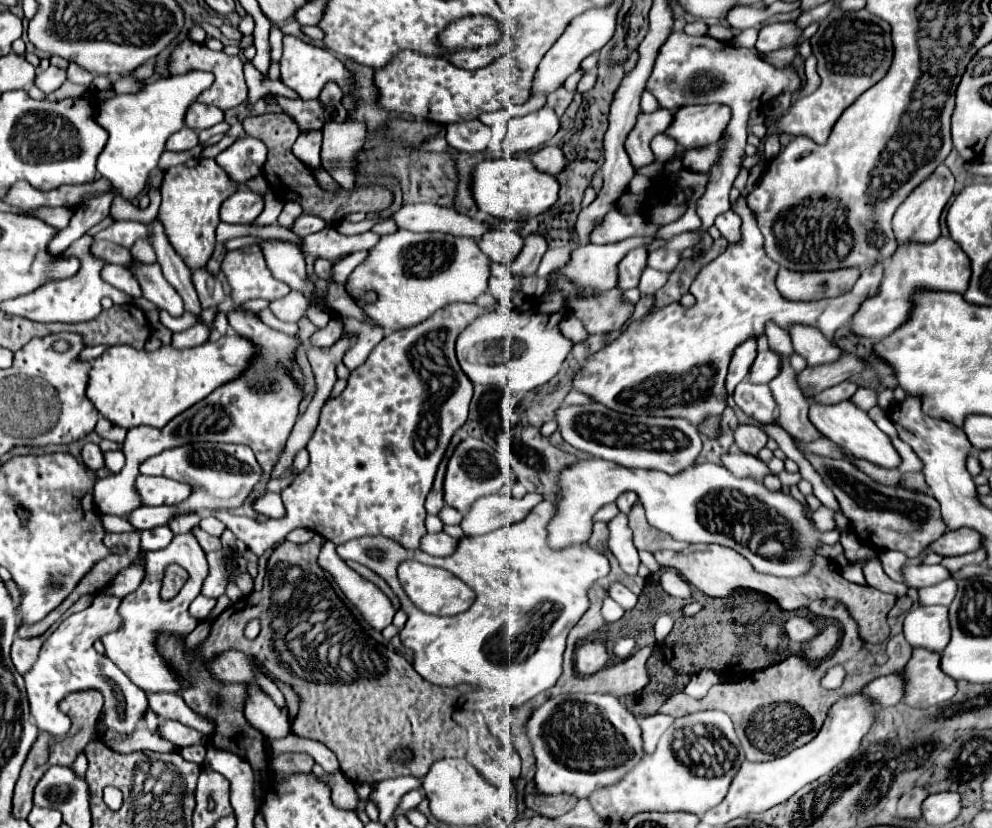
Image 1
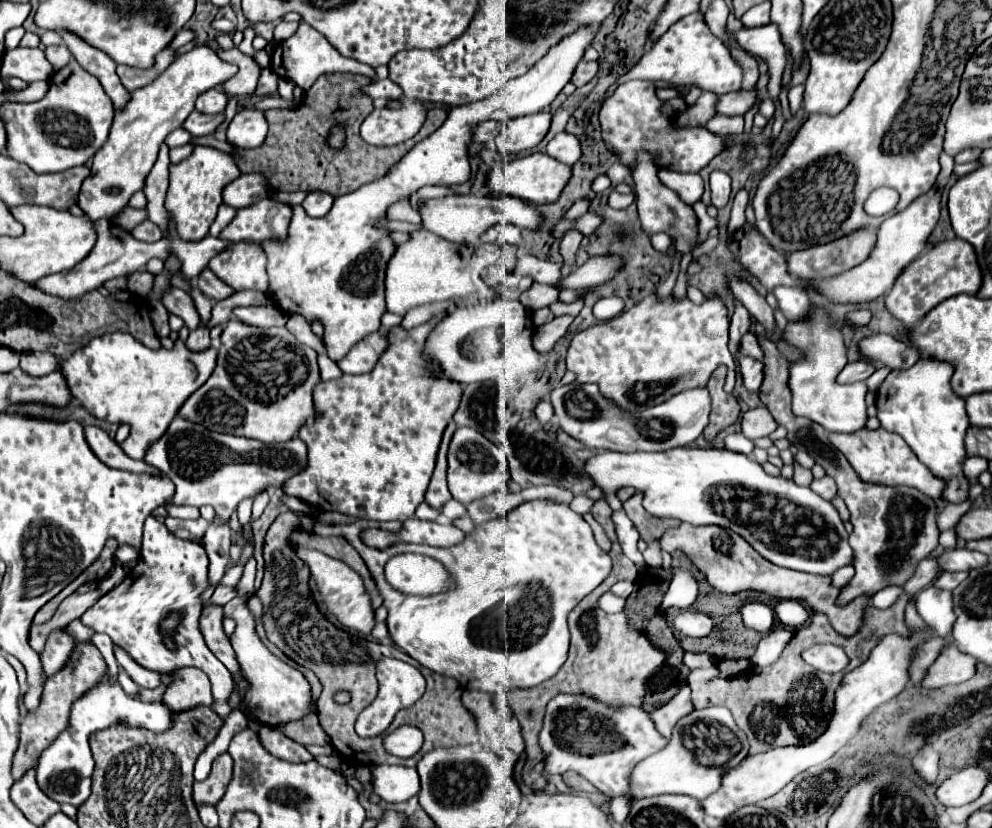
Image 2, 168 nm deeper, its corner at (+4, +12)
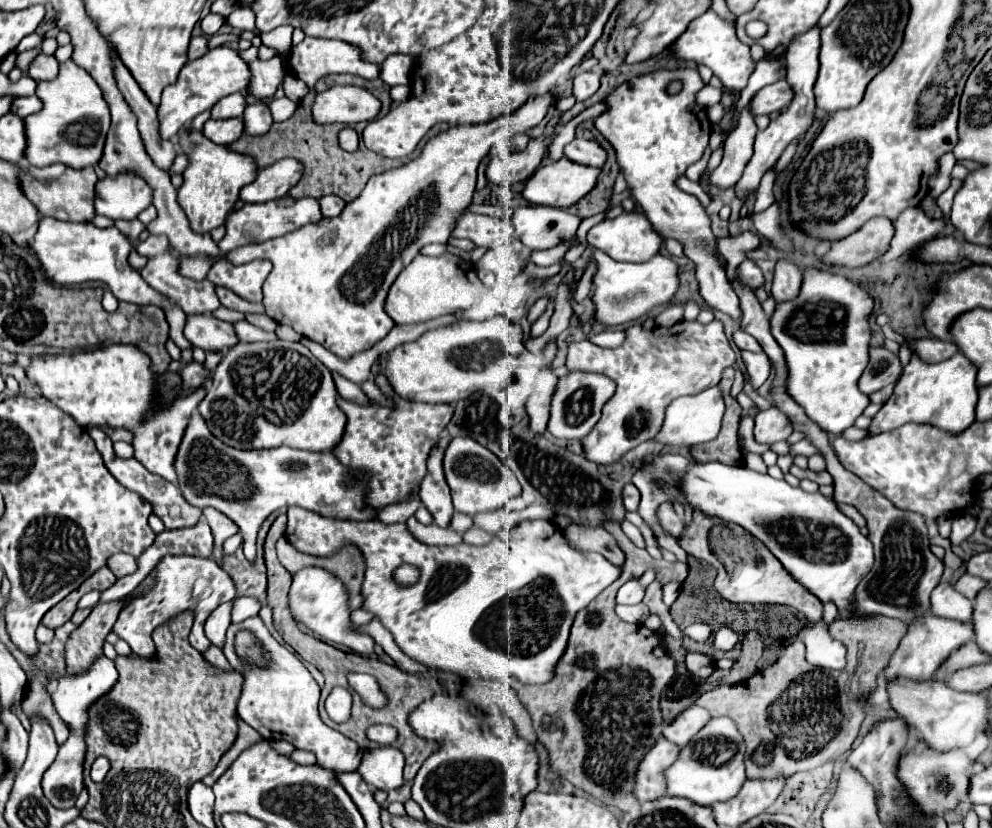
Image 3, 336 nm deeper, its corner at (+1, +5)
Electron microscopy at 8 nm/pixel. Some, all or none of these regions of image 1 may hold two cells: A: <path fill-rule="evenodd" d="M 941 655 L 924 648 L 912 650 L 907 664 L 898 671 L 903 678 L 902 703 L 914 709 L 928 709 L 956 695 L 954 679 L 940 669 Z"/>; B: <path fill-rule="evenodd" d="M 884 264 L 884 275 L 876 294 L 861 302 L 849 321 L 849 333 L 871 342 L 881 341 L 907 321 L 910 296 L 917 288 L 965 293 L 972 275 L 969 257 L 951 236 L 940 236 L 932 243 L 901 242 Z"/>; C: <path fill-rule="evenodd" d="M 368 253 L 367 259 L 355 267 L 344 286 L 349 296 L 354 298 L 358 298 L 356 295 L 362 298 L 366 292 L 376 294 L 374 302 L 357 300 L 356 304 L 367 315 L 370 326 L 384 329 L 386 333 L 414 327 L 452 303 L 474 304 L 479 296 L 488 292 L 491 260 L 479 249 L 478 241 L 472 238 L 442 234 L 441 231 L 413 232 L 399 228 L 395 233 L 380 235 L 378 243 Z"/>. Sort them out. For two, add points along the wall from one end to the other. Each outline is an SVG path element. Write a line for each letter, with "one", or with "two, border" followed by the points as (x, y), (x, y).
A: one
B: one
C: one

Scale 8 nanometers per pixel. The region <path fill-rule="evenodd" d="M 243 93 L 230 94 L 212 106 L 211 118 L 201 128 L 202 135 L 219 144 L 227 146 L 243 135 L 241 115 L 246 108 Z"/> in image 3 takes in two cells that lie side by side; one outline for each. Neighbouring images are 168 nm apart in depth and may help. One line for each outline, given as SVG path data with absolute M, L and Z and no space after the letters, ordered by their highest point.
M243 93L230 94L212 106L210 110L211 118L230 119L241 117L246 105L246 98Z
M241 117L230 119L209 118L201 128L202 135L219 144L227 146L243 135L243 121Z

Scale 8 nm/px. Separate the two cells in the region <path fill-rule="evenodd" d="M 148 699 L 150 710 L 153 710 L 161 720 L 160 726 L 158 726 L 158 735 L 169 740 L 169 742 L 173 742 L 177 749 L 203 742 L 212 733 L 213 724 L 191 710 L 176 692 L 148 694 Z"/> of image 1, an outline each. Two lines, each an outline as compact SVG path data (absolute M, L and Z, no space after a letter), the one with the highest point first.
M176 692L148 694L148 699L150 710L153 710L161 721L178 721L178 723L202 731L206 737L212 733L213 724L191 710Z
M162 720L160 722L158 735L161 738L169 740L169 742L173 742L177 749L196 745L207 739L205 734L202 734L202 731L172 720Z

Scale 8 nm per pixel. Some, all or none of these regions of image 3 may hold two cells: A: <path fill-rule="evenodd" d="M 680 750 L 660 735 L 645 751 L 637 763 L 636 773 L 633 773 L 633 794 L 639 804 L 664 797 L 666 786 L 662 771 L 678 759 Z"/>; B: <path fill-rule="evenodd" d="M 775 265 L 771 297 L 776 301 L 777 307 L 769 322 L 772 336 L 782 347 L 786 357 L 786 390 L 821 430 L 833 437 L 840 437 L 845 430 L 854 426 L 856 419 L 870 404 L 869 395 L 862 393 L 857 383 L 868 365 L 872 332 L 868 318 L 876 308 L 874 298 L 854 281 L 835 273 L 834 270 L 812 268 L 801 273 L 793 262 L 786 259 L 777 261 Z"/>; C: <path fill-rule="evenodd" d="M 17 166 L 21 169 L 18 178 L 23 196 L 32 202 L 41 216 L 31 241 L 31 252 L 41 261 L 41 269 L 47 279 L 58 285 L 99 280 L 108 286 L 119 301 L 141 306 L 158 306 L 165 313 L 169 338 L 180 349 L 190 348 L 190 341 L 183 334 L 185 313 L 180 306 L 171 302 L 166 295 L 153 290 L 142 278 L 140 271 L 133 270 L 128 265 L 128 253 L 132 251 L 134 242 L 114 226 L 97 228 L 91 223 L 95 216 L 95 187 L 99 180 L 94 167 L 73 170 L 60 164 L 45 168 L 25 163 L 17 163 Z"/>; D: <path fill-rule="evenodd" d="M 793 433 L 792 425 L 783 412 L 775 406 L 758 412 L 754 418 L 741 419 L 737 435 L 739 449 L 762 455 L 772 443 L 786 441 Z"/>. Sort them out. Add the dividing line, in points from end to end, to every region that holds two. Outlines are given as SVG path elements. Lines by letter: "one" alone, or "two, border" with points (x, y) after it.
A: one
B: two, border (803, 273), (801, 286), (795, 297), (790, 301), (783, 301), (777, 304)
C: two, border (41, 217), (50, 216), (65, 221), (90, 222)
D: two, border (753, 418), (753, 437), (759, 443), (767, 443), (769, 445)

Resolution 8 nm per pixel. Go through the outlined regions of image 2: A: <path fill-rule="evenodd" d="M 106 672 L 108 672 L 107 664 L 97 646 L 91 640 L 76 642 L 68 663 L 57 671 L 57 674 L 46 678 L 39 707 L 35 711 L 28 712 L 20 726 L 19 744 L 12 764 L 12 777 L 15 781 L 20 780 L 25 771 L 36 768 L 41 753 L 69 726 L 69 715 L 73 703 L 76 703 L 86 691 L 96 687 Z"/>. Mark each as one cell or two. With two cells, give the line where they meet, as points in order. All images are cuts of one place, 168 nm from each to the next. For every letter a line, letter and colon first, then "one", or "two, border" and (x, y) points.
A: one

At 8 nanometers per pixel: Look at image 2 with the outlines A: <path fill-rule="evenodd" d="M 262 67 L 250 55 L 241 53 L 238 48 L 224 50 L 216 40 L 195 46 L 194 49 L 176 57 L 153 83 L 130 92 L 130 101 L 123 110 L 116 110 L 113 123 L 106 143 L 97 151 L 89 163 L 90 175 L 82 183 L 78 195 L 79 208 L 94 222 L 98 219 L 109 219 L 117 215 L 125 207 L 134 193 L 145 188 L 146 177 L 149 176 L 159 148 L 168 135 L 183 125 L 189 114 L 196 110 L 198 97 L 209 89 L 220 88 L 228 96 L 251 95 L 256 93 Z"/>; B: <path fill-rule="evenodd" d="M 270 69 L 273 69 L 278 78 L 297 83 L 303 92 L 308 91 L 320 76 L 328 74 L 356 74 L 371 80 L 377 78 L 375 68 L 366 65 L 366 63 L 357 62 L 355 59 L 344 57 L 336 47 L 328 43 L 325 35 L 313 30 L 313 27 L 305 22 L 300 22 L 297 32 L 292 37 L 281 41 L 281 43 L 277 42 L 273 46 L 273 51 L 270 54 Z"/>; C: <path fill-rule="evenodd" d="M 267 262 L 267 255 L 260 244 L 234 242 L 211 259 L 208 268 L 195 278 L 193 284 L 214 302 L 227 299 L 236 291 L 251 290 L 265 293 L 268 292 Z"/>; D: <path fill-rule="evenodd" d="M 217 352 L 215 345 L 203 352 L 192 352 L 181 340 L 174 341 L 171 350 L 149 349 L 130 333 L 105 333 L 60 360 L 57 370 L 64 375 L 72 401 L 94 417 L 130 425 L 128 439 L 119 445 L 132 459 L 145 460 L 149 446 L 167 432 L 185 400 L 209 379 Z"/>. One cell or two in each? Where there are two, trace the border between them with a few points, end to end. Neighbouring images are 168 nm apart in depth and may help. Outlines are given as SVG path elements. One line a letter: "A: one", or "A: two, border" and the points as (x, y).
A: two, border (205, 44), (237, 68), (236, 73), (220, 88)
B: one
C: two, border (207, 268), (210, 268), (235, 291)
D: one

